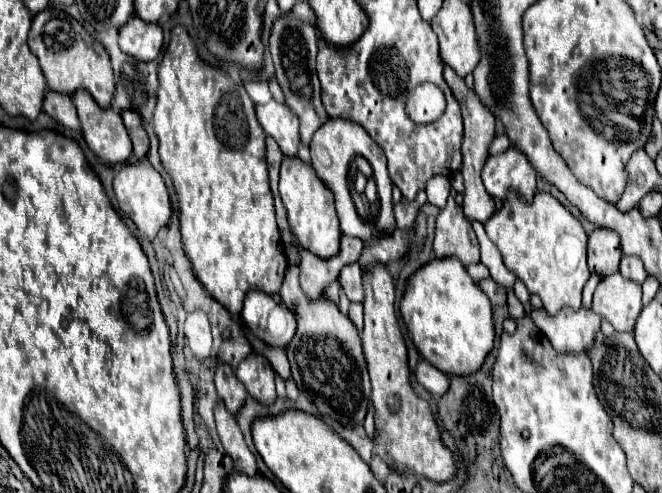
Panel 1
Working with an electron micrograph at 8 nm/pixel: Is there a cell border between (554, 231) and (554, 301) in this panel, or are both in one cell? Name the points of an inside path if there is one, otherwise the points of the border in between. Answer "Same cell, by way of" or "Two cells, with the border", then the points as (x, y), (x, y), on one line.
Same cell, by way of (550, 255), (559, 295)

